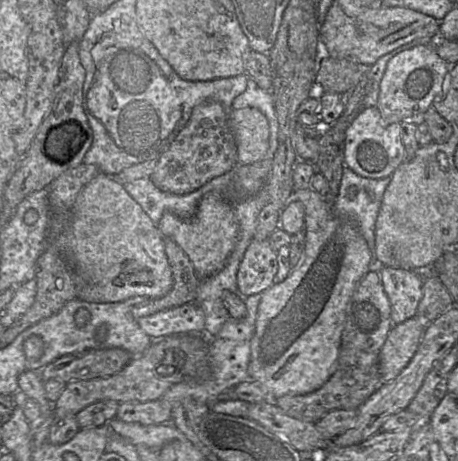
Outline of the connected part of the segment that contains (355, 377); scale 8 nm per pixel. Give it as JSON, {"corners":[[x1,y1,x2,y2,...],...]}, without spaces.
{"corners":[[341,344,337,368,321,388,307,394,286,394,276,399,275,403,290,417,317,423,330,411,358,409,382,384,384,382,379,372,379,353]]}

